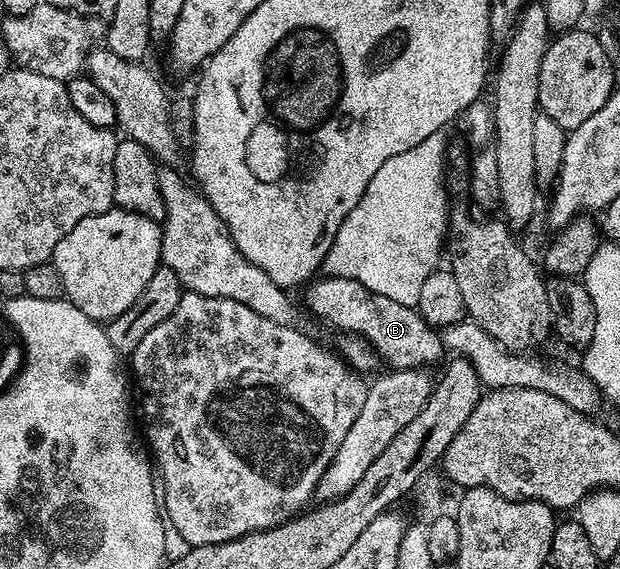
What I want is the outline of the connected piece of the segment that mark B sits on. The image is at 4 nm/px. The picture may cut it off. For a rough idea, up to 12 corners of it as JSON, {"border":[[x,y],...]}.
{"border":[[347,278],[305,290],[312,313],[390,370],[443,361],[413,305]]}

